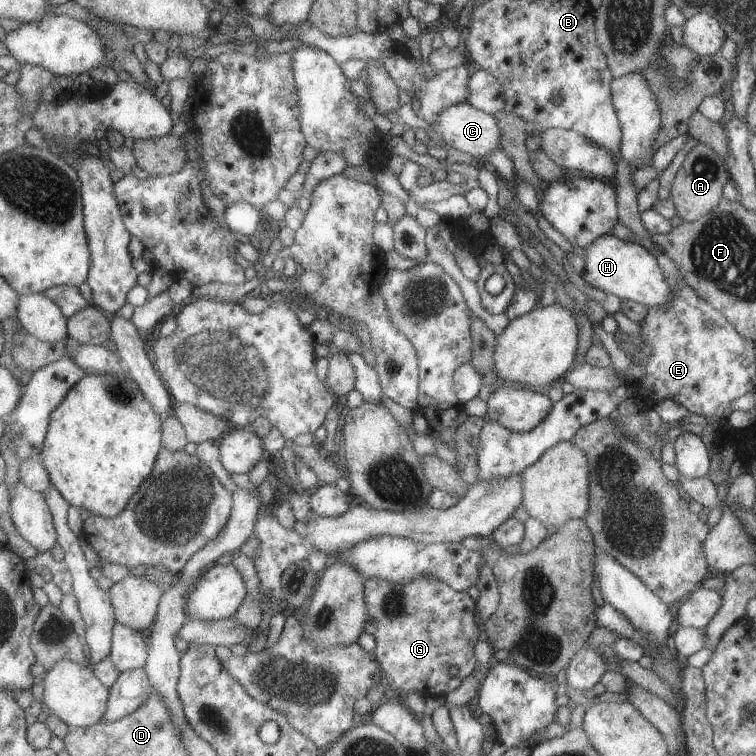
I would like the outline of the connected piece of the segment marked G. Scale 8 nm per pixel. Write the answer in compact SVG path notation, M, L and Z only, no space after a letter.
M422 576L406 585L398 585L387 579L365 580L369 622L366 632L374 637L375 652L382 663L384 676L394 696L402 698L407 692L417 691L424 698L445 696L455 690L461 680L476 668L473 644L479 634L475 622L476 602L466 591L456 591L435 577Z

